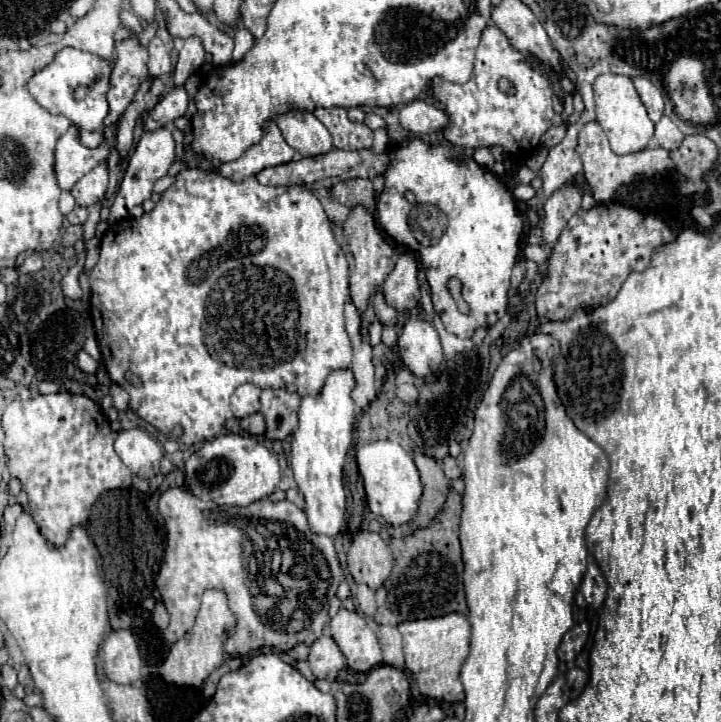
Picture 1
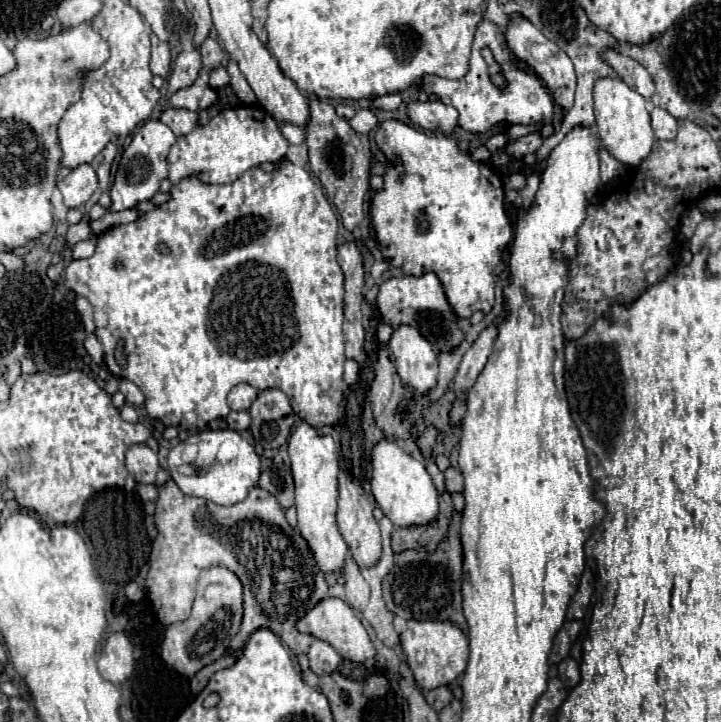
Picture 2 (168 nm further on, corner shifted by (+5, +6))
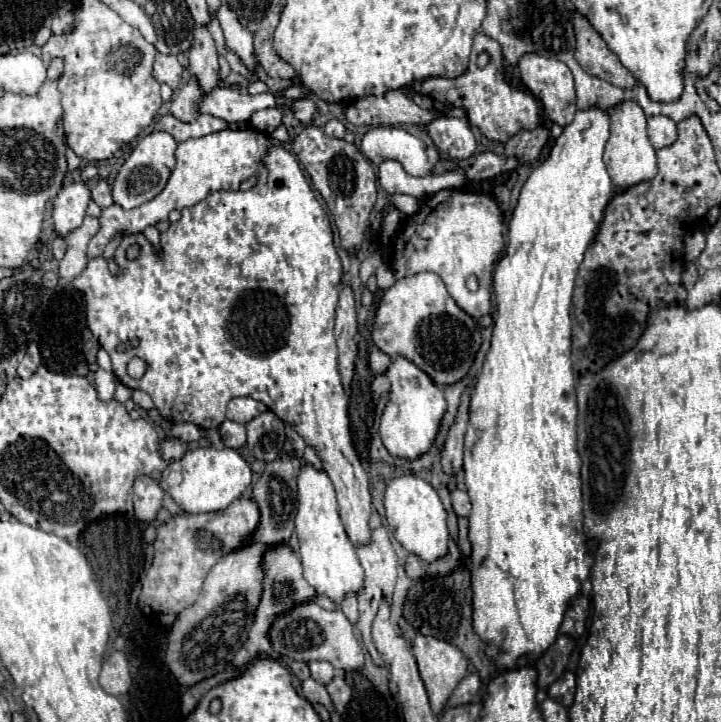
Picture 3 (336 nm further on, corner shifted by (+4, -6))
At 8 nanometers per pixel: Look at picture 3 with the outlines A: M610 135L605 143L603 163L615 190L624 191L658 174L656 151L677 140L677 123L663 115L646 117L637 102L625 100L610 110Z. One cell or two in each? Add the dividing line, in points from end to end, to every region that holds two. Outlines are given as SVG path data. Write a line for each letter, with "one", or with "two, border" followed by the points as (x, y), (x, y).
A: two, border (647, 117), (646, 134), (650, 144), (656, 150)

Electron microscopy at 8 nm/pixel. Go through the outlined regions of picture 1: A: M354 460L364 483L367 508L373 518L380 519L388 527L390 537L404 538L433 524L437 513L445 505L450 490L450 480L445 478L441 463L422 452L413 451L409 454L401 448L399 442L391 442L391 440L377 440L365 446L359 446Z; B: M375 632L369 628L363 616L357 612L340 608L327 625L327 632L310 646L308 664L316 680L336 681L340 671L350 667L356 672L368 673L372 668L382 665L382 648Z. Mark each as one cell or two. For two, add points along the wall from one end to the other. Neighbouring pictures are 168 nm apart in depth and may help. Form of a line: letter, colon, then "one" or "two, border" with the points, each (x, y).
A: two, border (412, 454), (423, 486), (416, 514), (404, 523), (389, 524), (387, 526)
B: two, border (327, 632), (332, 637), (347, 665)

